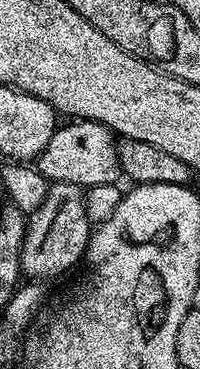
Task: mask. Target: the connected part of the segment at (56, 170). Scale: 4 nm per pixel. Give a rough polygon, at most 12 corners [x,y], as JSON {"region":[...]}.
{"region":[[89,119],[57,126],[38,170],[85,189],[116,183],[118,139]]}

